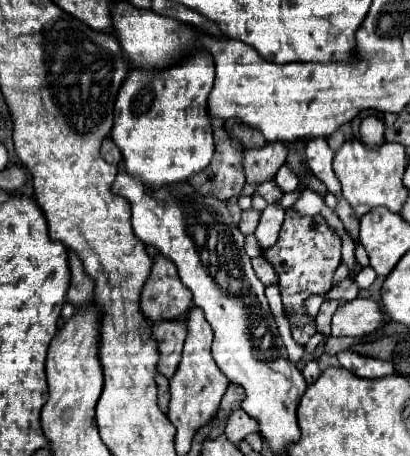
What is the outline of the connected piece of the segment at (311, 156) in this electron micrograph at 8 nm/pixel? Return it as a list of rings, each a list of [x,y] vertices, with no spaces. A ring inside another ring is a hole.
[[[315,137],[315,139],[307,141],[305,161],[307,161],[309,169],[327,185],[327,189],[331,193],[341,197],[341,183],[339,183],[337,175],[333,173],[333,157],[335,157],[335,153],[329,149],[329,145],[323,137]]]

